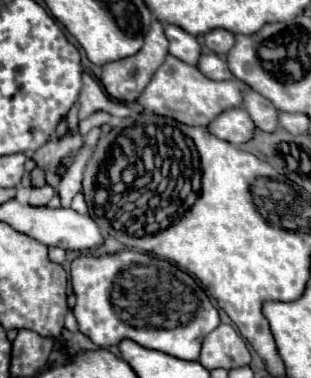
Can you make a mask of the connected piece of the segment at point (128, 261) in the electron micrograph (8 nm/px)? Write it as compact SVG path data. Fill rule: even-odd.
M134 250L106 256L82 254L72 262L70 282L76 294L78 330L102 348L130 338L180 360L198 360L202 340L220 324L218 310L198 282L172 262L150 254Z

